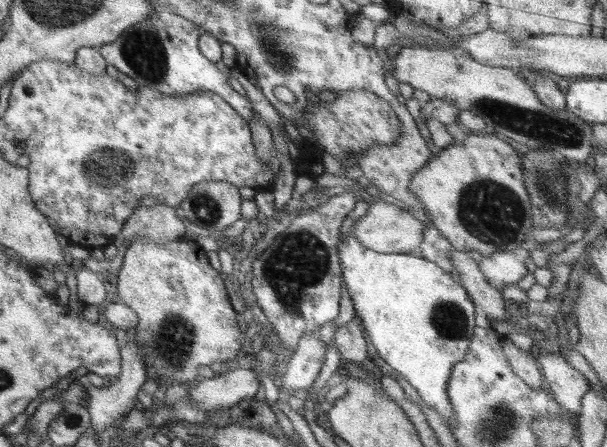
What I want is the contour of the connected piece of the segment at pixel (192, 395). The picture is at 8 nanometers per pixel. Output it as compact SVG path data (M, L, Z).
M233 365L233 368L226 373L218 374L210 379L198 379L196 387L188 392L188 400L204 408L205 411L232 408L241 400L254 398L258 388L259 381L257 381L257 373L253 368L242 369Z

